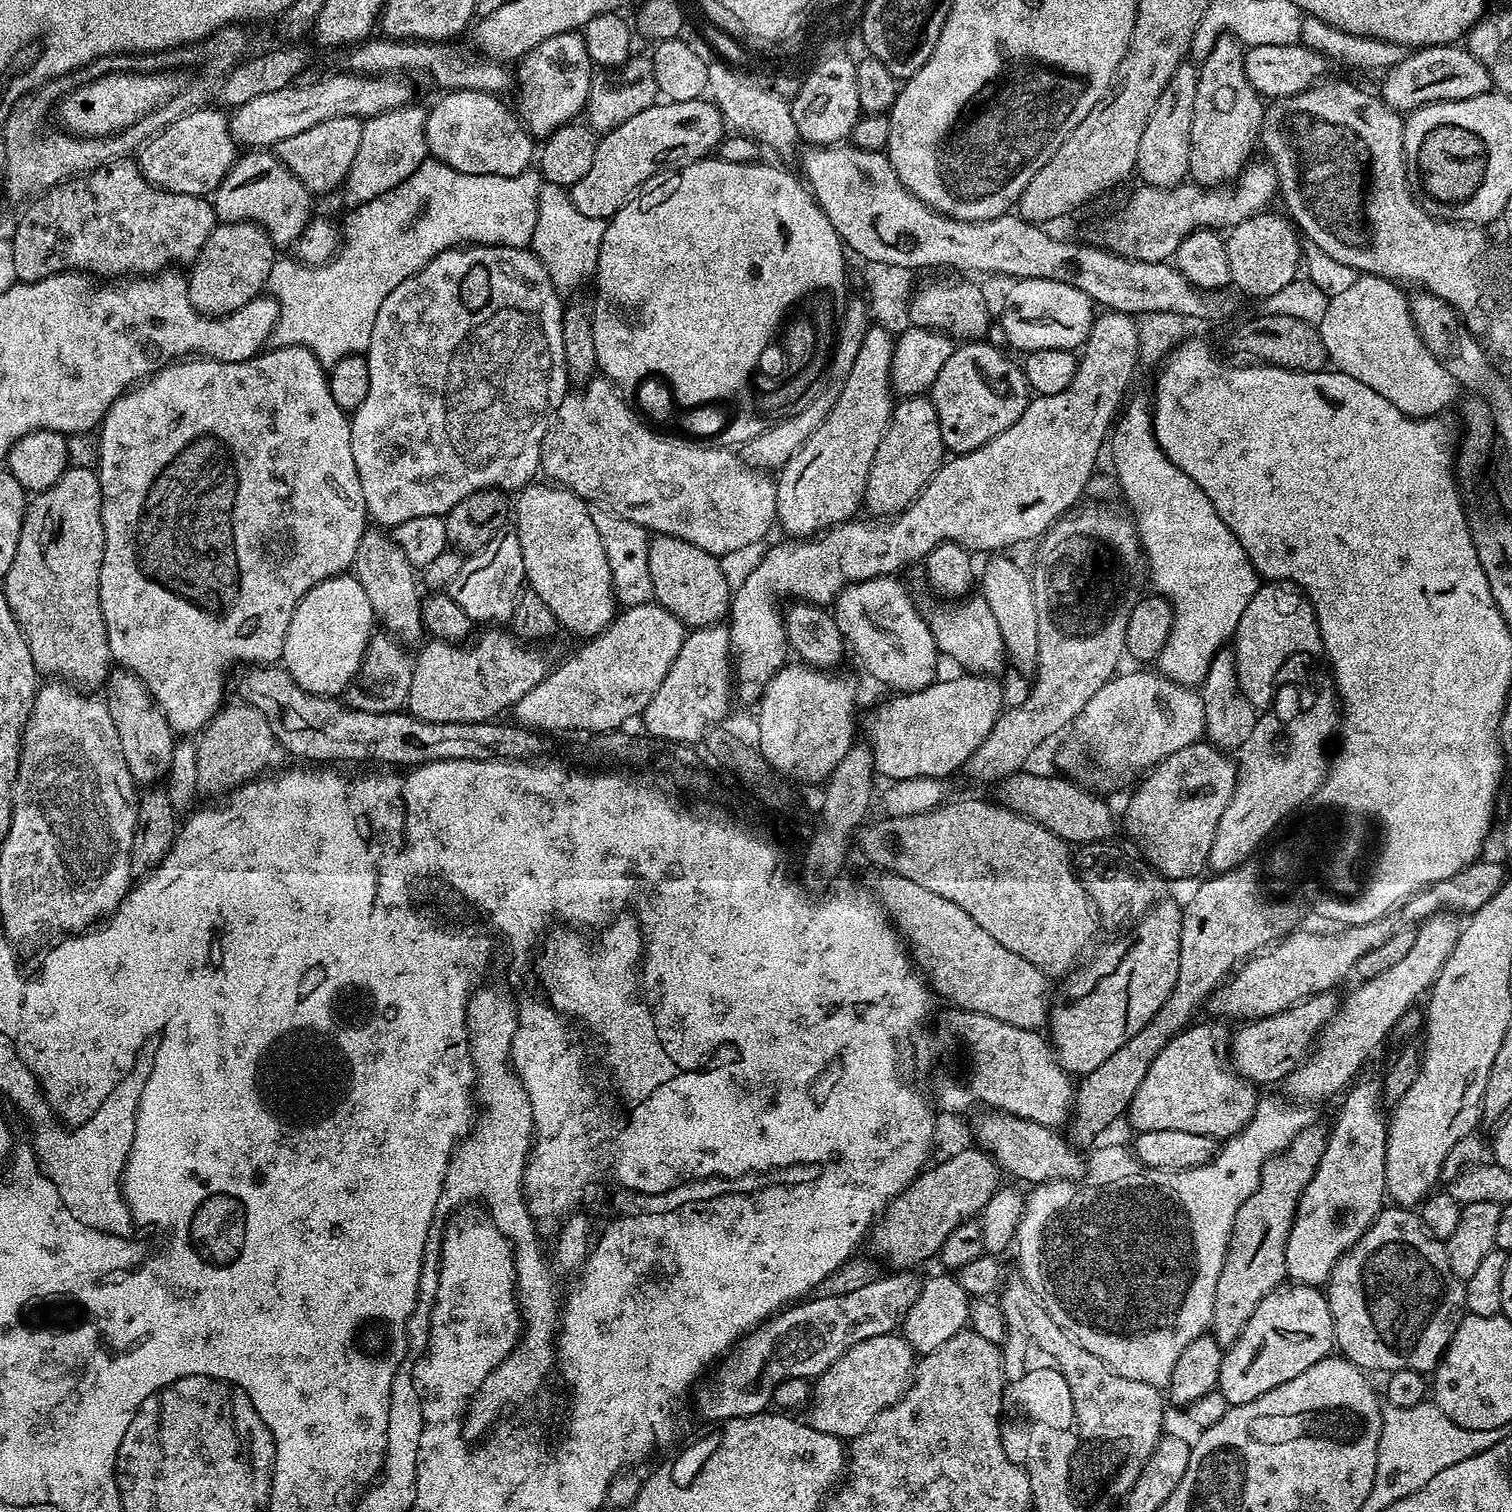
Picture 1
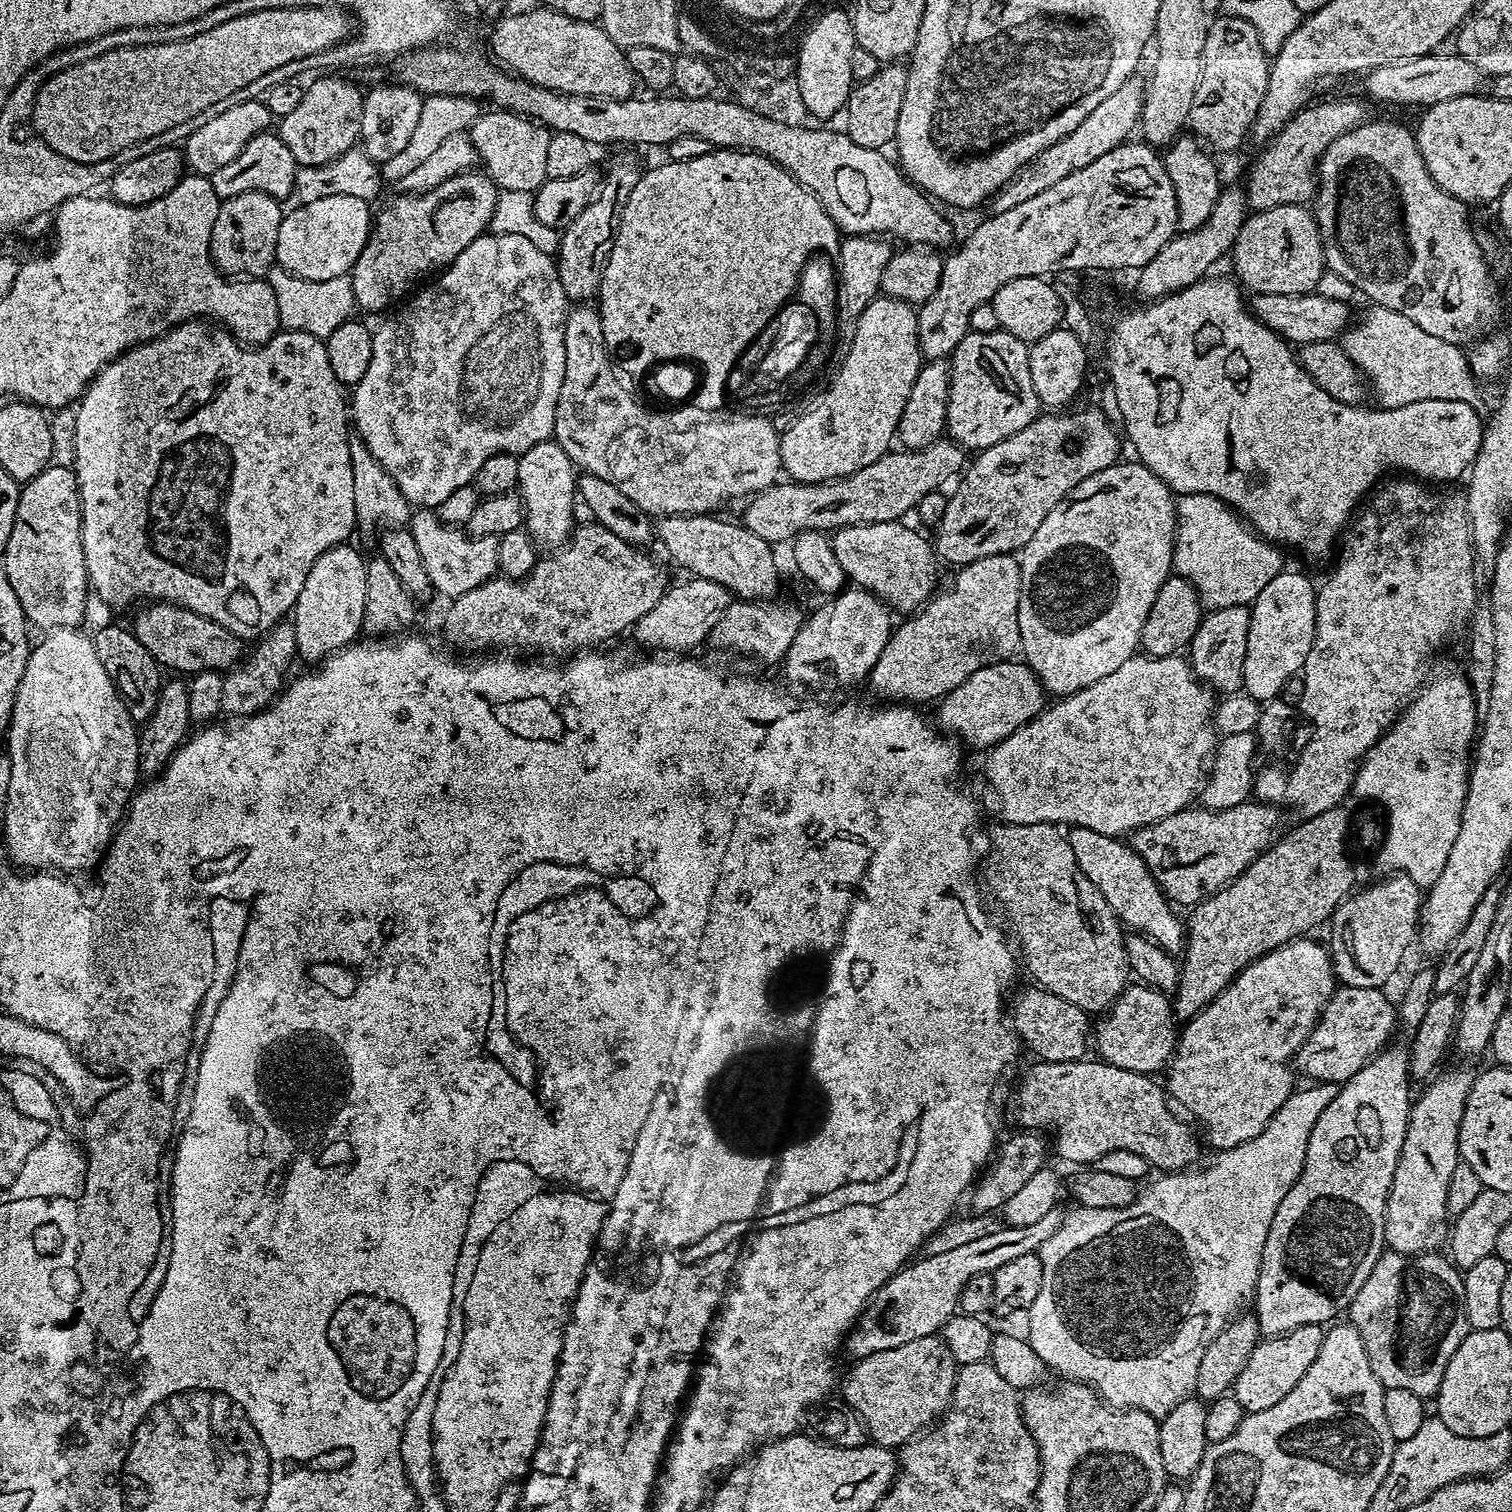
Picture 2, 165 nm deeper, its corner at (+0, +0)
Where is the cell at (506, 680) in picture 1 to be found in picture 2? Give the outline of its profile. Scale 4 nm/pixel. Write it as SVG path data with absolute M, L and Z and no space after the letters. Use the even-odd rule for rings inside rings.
M587 522L572 537L567 537L568 544L561 543L553 556L537 559L536 564L530 570L530 574L526 574L520 580L510 580L507 576L500 574L495 578L487 580L482 586L474 586L474 590L466 590L466 594L455 597L451 601L452 604L448 608L448 613L444 616L444 636L453 644L456 648L461 648L464 652L480 652L483 648L494 648L490 650L512 650L508 648L517 648L517 653L530 654L526 652L549 652L549 657L552 658L571 658L577 654L583 654L589 650L599 649L600 644L604 644L607 640L615 638L619 632L627 633L631 629L632 625L638 622L638 618L642 618L642 614L647 614L658 603L658 598L662 598L662 594L667 592L670 587L670 579L647 556L647 551L641 550L637 545L627 544L622 542L622 538L618 538L618 534L614 534L609 528L602 527L601 524L595 522Z

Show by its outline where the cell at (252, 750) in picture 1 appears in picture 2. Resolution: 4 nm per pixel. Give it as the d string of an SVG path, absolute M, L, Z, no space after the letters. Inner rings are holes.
M281 622L271 629L264 637L261 637L253 645L254 650L239 661L235 668L224 676L222 686L222 709L229 712L229 717L243 718L253 716L256 712L262 712L281 691L280 679L284 676L292 658L297 655L296 635L290 622Z

